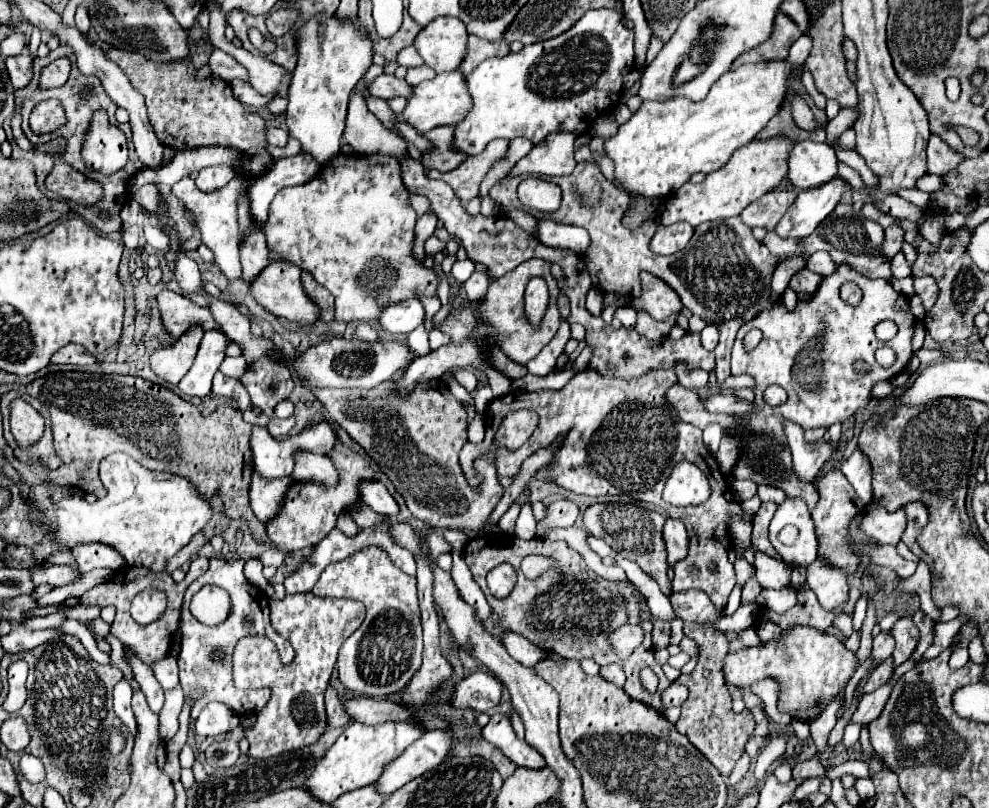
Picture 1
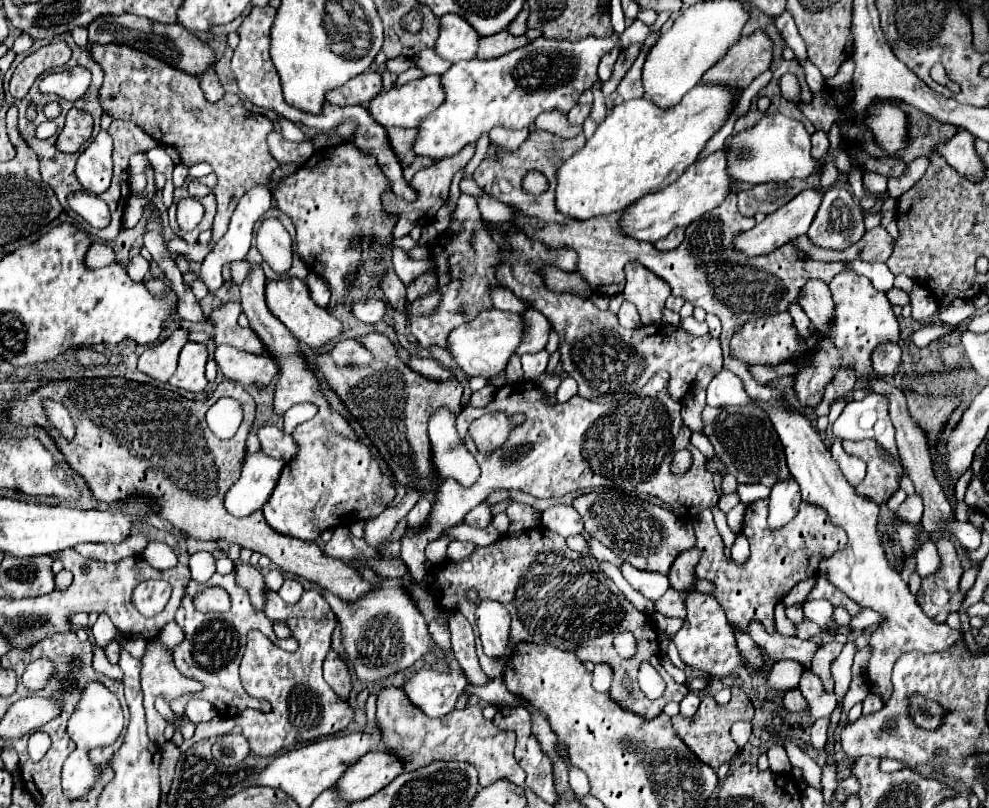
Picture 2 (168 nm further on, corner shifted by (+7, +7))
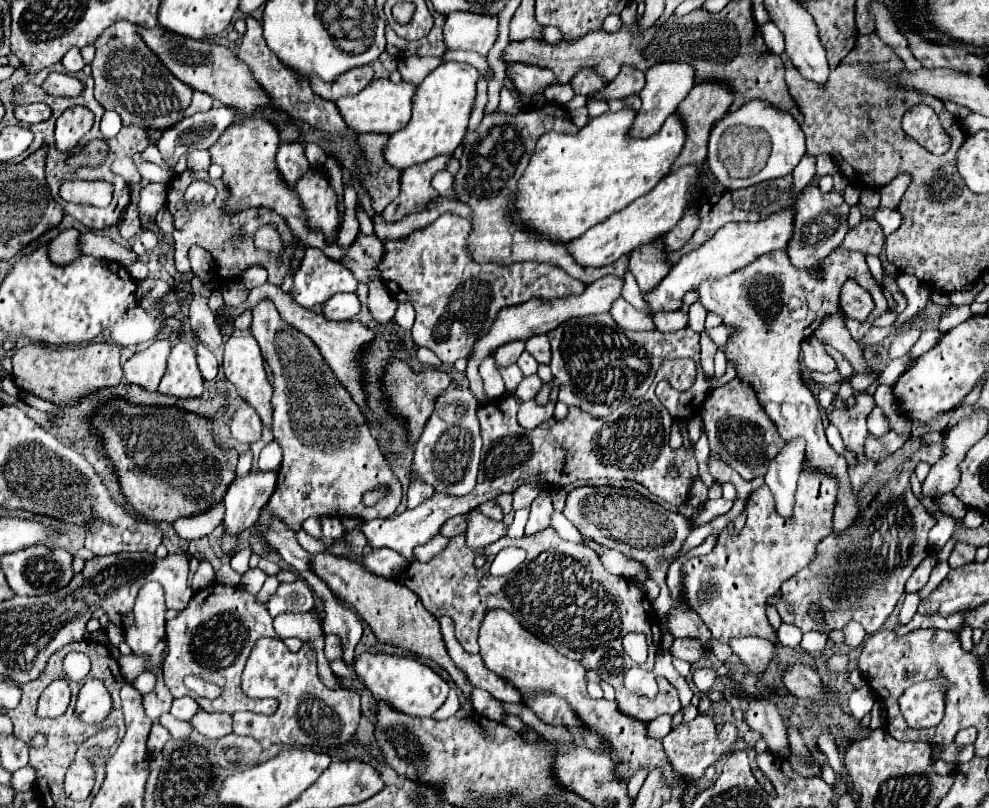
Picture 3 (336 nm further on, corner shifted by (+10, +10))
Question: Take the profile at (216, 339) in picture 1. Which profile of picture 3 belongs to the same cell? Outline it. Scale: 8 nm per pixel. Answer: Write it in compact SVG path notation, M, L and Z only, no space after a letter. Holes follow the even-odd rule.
M178 342L168 358L166 374L158 386L160 394L174 398L198 398L202 394L204 378L198 370L194 346L188 342Z

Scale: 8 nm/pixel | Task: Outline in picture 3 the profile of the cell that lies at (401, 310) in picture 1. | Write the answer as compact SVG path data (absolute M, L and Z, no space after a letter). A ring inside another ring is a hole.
M336 294L322 304L322 314L328 320L352 320L360 310L356 294Z

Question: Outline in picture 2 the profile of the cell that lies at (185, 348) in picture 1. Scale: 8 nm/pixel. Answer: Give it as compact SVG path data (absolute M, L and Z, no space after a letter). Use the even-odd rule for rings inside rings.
M179 327L175 331L171 331L171 335L161 341L159 345L151 345L147 347L141 355L139 355L139 371L147 373L149 377L167 383L169 377L175 373L177 367L177 357L181 347L189 341L189 329Z

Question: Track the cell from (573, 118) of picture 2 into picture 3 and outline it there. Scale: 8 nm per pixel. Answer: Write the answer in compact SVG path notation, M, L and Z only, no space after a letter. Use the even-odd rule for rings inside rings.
M622 66L620 74L602 90L596 92L594 100L612 100L612 98L626 98L630 94L640 94L646 84L646 74L632 66Z

